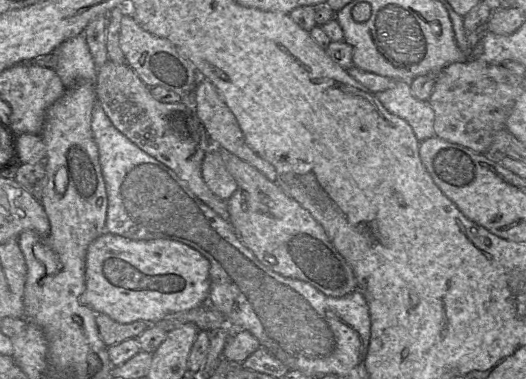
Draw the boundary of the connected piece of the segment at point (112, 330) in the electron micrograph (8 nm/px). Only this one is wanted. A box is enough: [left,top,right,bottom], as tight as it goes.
[95,313,156,347]

